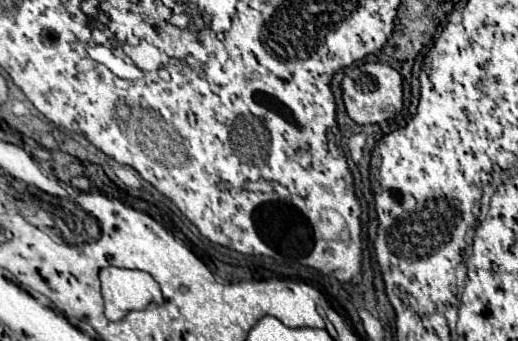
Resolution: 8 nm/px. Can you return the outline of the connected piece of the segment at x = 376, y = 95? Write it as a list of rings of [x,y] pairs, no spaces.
[[[364,63],[360,67],[352,67],[342,79],[342,101],[348,117],[358,125],[392,119],[402,111],[402,77],[396,69],[382,63]]]

